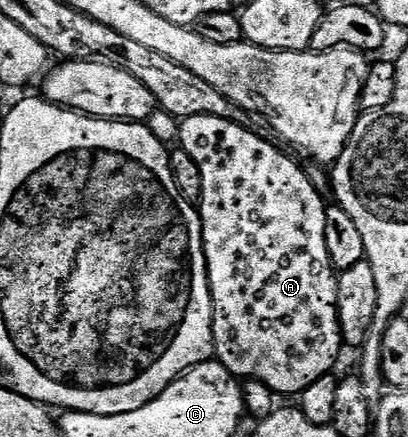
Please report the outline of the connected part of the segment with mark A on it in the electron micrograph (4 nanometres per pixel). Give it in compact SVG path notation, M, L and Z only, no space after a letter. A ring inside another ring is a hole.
M196 115L181 118L178 126L177 144L182 145L181 152L190 157L200 167L202 175L202 199L200 212L202 215L202 250L206 256L206 274L212 295L214 308L214 357L233 377L245 379L251 377L262 385L267 385L274 393L294 393L301 395L316 379L327 376L330 369L338 361L344 350L340 319L338 318L338 273L332 259L328 255L328 242L324 240L324 219L328 208L323 194L314 189L310 182L309 172L301 169L286 153L281 153L270 141L265 141L250 127L238 125L228 119L216 119L212 115Z

